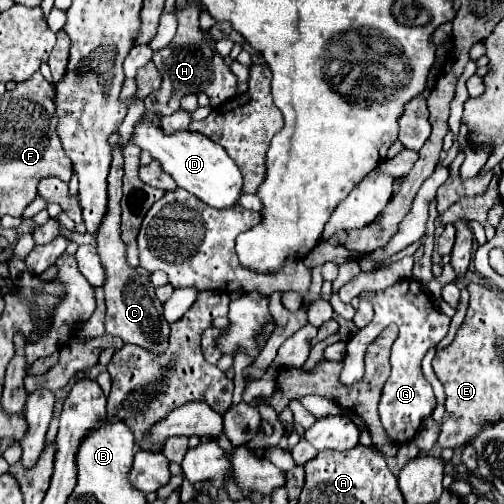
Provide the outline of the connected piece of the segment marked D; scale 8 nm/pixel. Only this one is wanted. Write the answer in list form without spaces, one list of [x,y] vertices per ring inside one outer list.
[[[140,124],[134,128],[132,140],[156,158],[162,168],[176,180],[178,188],[188,190],[204,204],[212,208],[232,208],[238,204],[242,196],[242,172],[234,164],[234,160],[226,154],[226,150],[198,132],[176,132],[166,134],[158,124]]]

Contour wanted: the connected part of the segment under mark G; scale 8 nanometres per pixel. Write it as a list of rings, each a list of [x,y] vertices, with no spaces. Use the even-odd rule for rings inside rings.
[[[402,280],[402,282],[396,282],[394,286],[390,286],[384,292],[362,294],[360,298],[366,298],[366,296],[372,300],[376,314],[366,328],[358,330],[358,334],[348,340],[348,352],[346,352],[346,358],[344,358],[344,368],[340,372],[340,382],[350,386],[350,384],[356,384],[364,376],[366,346],[372,340],[376,340],[378,334],[386,326],[390,326],[390,322],[396,324],[400,334],[398,334],[398,340],[392,346],[392,362],[390,362],[392,372],[390,372],[390,378],[384,384],[378,414],[380,414],[380,422],[382,422],[382,426],[384,426],[384,430],[386,430],[386,434],[392,442],[396,442],[396,444],[410,442],[418,434],[422,422],[432,416],[434,406],[436,406],[432,386],[424,378],[420,362],[422,362],[424,354],[428,352],[428,348],[438,344],[448,334],[450,318],[446,314],[438,312],[430,294],[426,292],[426,288],[416,280]]]

